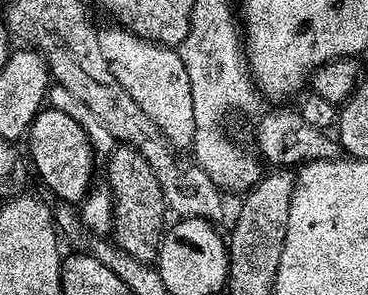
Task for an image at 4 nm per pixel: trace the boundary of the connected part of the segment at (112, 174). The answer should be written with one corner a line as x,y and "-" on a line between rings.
130,145
116,146
106,156
106,159
107,180
105,180
105,183
110,190
113,204
111,209
113,242
116,247
120,247
125,253
129,253
129,257
137,257
137,261
142,263
154,264
159,257
159,240
165,231
163,215
168,214
167,202
161,193
161,185
157,185
157,176
153,174
153,169
149,169
149,161
145,161
145,157
141,157
138,147

